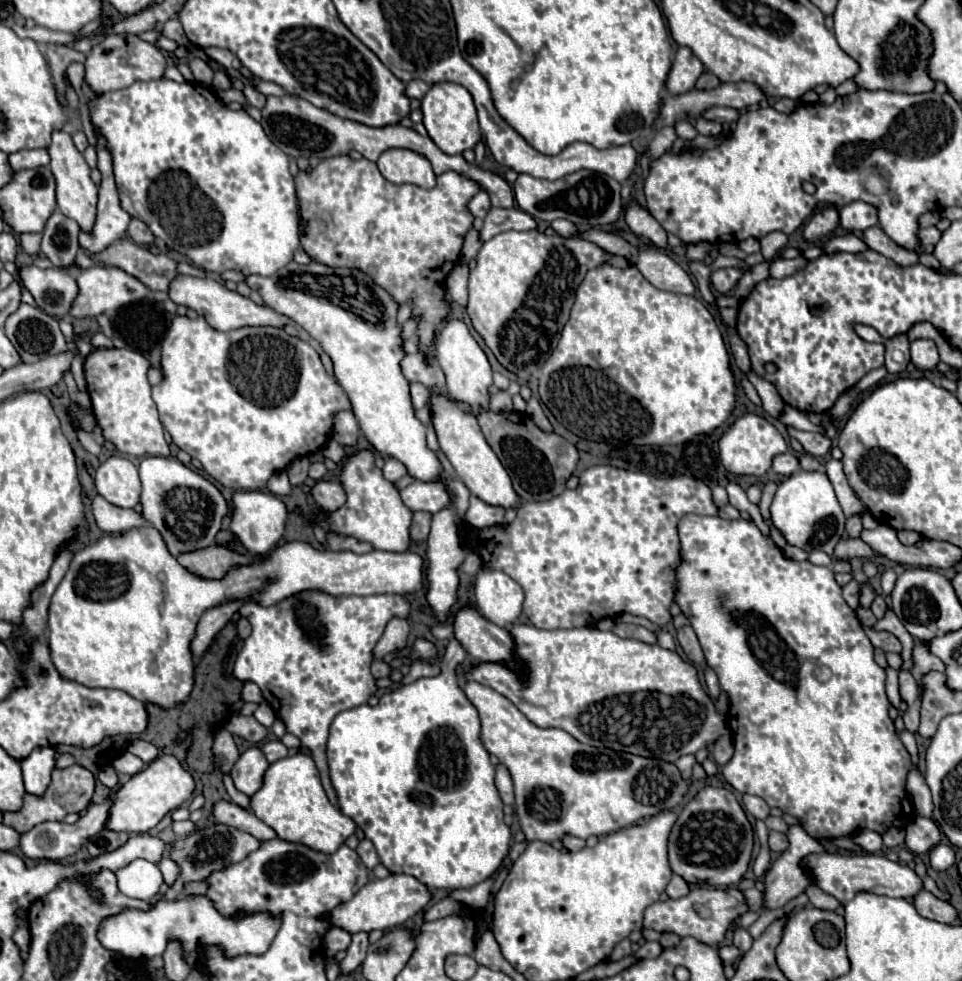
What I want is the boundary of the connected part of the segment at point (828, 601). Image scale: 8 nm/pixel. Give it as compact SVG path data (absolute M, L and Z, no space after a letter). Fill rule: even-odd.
M685 514L679 520L679 542L681 542L681 564L675 570L675 604L681 608L683 616L689 618L707 664L719 676L721 688L729 694L729 730L735 742L735 754L727 762L727 782L741 794L755 794L763 798L769 806L779 806L785 814L799 816L803 820L803 828L813 838L833 838L833 836L849 836L857 828L869 828L875 832L885 832L891 826L905 828L913 820L913 808L905 792L905 776L913 768L911 758L895 734L893 722L887 716L889 700L885 696L885 670L873 658L873 644L863 632L859 618L853 608L841 596L841 586L835 582L835 574L831 568L815 566L809 560L797 562L787 558L781 548L771 540L771 536L763 534L753 520L725 520L721 516L697 516Z

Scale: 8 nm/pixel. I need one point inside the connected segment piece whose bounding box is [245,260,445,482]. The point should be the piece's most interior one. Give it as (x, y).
(331, 304)

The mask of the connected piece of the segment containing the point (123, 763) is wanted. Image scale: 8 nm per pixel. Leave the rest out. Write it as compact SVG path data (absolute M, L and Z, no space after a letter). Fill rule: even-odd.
M123 752L123 754L113 762L113 766L115 766L115 770L117 770L117 772L123 772L123 774L133 776L133 774L137 774L137 772L141 772L141 770L143 770L145 762L143 762L141 758L133 756L131 752Z

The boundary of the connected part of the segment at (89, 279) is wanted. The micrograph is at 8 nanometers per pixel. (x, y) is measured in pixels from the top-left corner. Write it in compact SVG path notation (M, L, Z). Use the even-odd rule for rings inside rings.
M91 266L77 276L77 284L79 284L79 298L75 300L75 310L71 310L71 316L75 318L99 316L107 310L119 310L121 306L139 302L149 294L149 288L143 286L143 282L139 282L135 276L115 266Z

